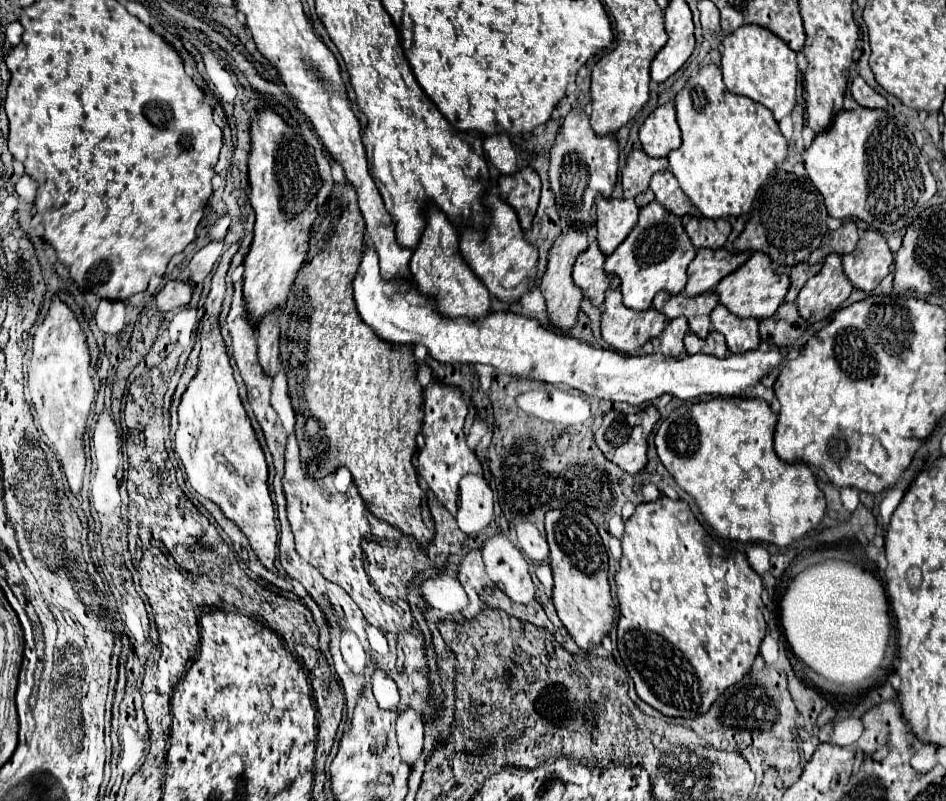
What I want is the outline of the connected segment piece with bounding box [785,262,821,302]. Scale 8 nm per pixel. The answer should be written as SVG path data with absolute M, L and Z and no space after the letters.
M803 262L803 264L797 264L797 266L793 266L793 268L789 268L791 288L789 288L787 296L785 296L785 302L795 302L797 296L799 296L799 290L805 286L805 282L807 282L811 276L815 276L819 270L821 270L821 264L811 266L811 264L805 264L805 262Z

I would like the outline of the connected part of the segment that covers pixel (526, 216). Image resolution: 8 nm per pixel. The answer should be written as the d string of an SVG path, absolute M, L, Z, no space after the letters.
M527 166L511 176L501 176L499 190L501 190L501 198L515 208L521 228L527 232L531 228L539 204L539 192L541 192L539 174Z

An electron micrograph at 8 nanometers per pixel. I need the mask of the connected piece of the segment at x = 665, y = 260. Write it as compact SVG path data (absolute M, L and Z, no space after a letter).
M657 202L647 204L639 212L639 222L625 238L625 242L605 260L605 270L621 278L623 304L631 310L647 310L653 304L657 292L667 290L671 294L683 292L687 284L687 264L695 258L695 248L681 226L681 218L669 214Z

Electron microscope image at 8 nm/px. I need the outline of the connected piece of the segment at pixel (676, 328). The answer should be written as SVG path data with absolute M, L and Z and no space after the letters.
M679 316L675 320L669 320L665 332L659 338L653 338L653 352L673 356L673 358L685 358L687 350L683 346L683 338L689 332L689 324L685 322L685 316Z

